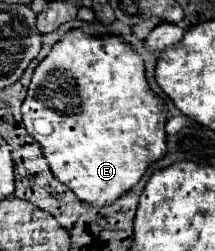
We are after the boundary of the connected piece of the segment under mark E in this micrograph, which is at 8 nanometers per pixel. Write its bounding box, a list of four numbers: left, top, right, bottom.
[22,27,168,205]

